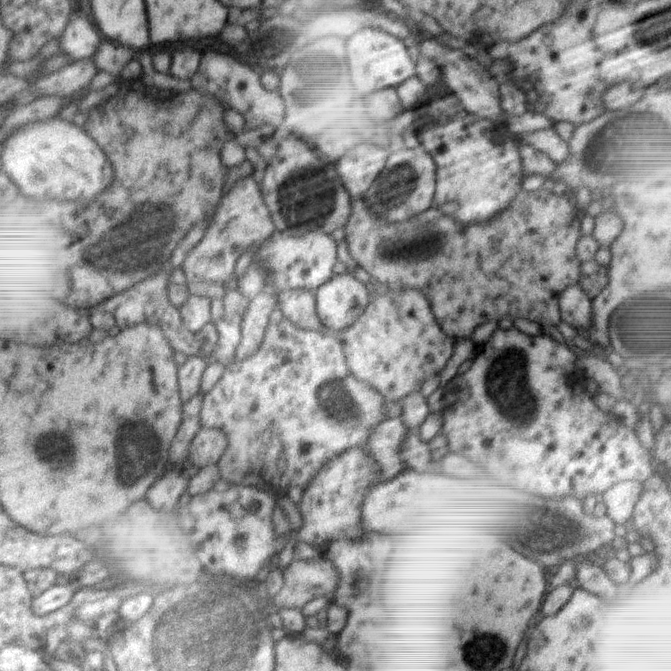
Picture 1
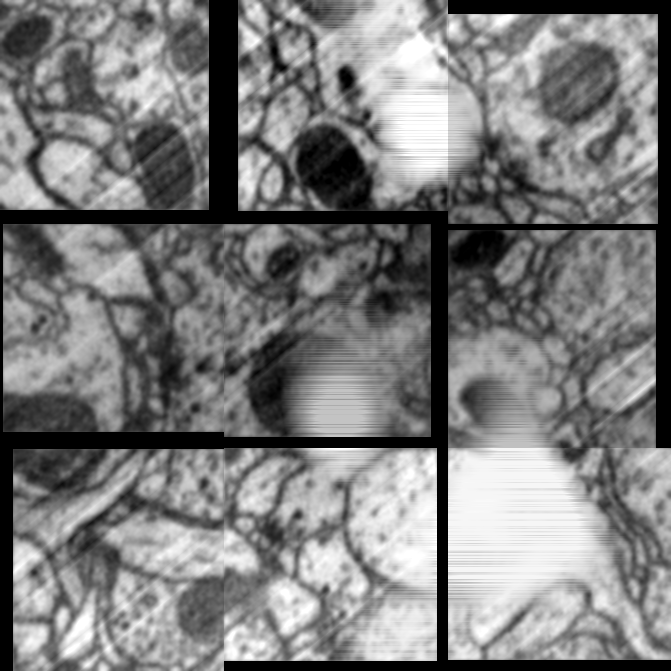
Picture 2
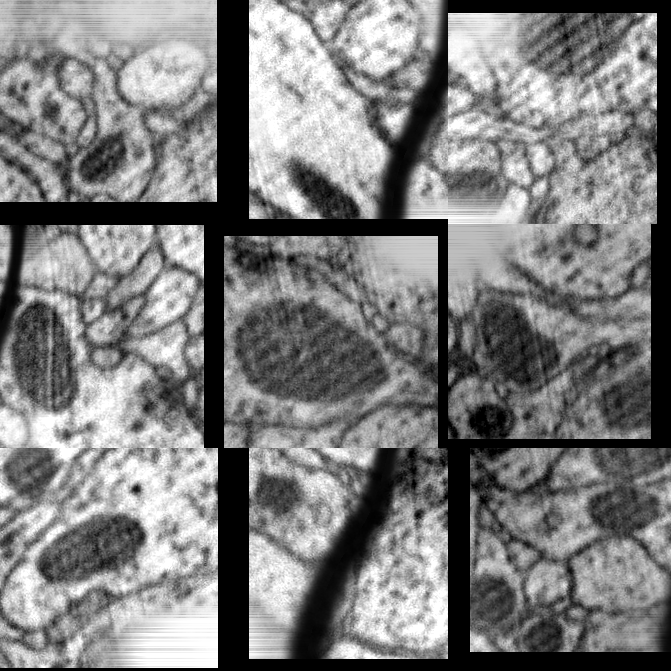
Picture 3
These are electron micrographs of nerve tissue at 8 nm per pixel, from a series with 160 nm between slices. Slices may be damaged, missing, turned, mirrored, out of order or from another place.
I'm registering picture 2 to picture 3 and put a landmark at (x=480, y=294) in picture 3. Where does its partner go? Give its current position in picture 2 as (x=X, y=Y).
(x=314, y=139)

